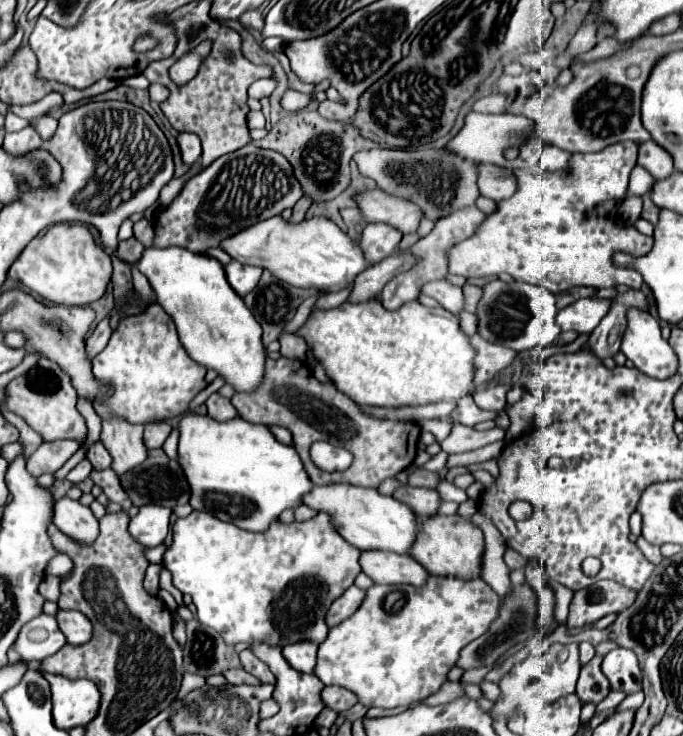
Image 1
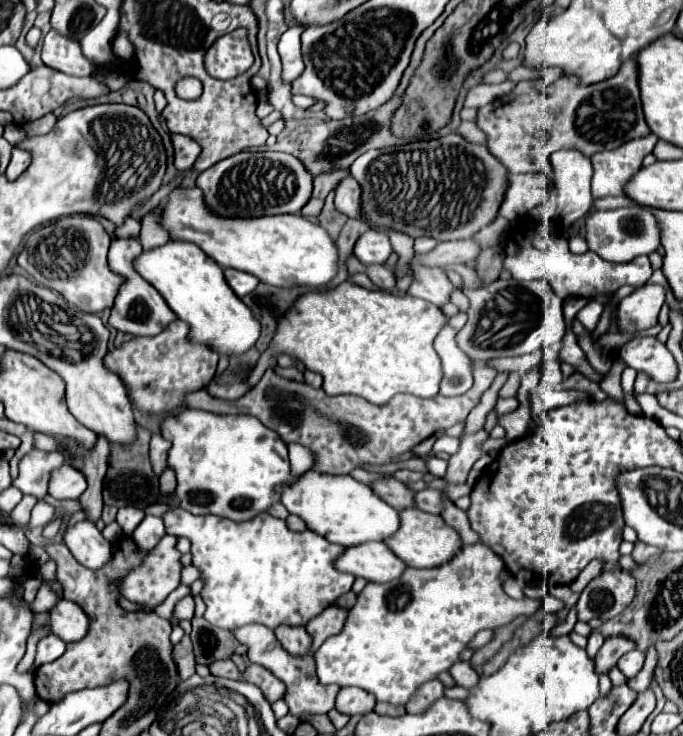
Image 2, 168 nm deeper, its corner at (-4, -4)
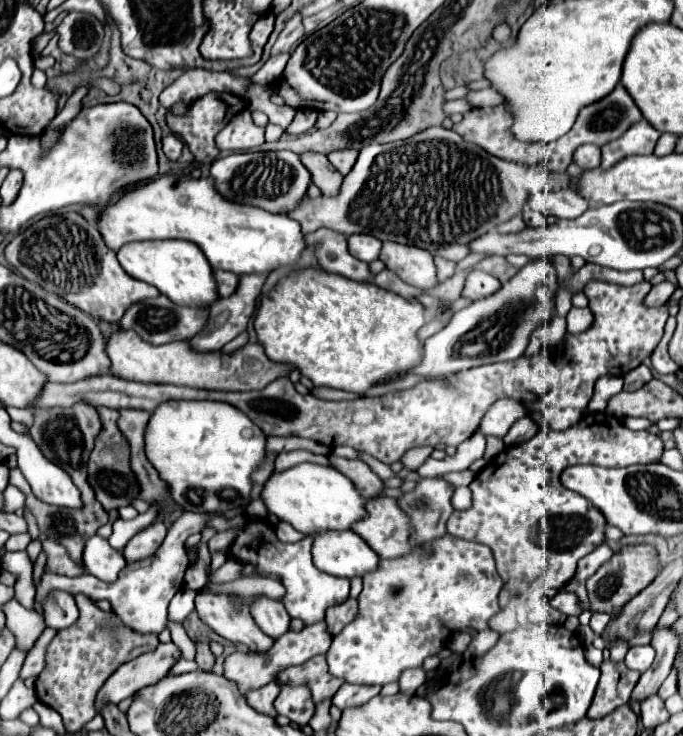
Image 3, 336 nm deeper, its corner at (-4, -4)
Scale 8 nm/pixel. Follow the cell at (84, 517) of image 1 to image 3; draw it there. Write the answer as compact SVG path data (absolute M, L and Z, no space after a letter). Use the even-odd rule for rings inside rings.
M93 535L87 539L83 549L83 565L87 573L95 575L103 581L115 581L119 571L125 567L125 557L117 549L113 549L107 539Z

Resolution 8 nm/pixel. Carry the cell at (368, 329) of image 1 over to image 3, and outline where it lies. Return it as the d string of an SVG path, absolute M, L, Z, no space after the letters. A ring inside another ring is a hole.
M305 269L281 279L277 287L263 297L255 319L255 331L271 361L297 365L301 375L309 377L313 385L327 385L363 395L373 385L407 375L421 363L423 341L417 333L425 323L425 307L417 299L403 299L375 283L359 283L335 273Z

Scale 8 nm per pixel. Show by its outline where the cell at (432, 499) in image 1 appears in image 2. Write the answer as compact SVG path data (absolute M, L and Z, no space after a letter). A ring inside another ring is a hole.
M381 477L377 481L373 481L369 485L383 501L387 501L391 507L395 509L405 509L405 507L413 507L413 491L409 491L403 483L399 483L393 477Z

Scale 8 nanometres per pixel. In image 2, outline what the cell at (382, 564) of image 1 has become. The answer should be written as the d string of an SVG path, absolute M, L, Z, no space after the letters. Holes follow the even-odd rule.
M363 543L359 547L347 547L345 553L335 559L335 569L349 571L353 577L363 577L373 583L387 583L397 579L405 565L385 543Z

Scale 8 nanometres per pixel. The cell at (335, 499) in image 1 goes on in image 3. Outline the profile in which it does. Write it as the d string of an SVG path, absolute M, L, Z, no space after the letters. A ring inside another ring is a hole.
M299 463L283 473L271 475L261 493L269 513L275 513L281 521L291 523L305 535L317 535L327 531L349 531L353 523L367 517L365 503L351 479L333 467L317 463Z

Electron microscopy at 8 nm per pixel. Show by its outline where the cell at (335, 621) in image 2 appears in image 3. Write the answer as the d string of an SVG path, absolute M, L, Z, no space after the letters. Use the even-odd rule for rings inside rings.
M317 621L313 625L305 625L301 631L291 631L289 635L283 635L283 639L275 641L275 645L271 647L271 651L267 651L263 657L259 653L233 653L225 659L225 677L235 681L239 685L239 689L243 693L263 687L269 681L275 681L275 673L281 671L283 667L291 667L291 665L299 665L309 661L315 655L323 655L327 653L327 649L331 647L331 633L327 631L327 623L325 621Z

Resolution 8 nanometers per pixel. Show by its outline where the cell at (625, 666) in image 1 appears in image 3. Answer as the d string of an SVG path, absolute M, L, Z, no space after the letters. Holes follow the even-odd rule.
M635 645L635 647L629 647L629 651L625 655L625 665L629 669L643 673L651 667L653 659L655 659L655 651L651 645Z

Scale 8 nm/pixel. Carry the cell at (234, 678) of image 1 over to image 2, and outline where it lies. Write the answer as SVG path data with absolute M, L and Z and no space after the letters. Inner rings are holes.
M219 659L215 663L211 663L209 671L215 677L227 677L227 679L243 679L243 675L239 673L239 669L235 667L235 663L231 659Z

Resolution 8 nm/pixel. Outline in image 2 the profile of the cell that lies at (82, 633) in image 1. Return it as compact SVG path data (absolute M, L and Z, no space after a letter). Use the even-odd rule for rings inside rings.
M67 599L57 601L57 605L49 611L49 627L51 633L59 635L65 643L71 641L79 641L85 637L87 633L87 615L83 613L83 609Z

